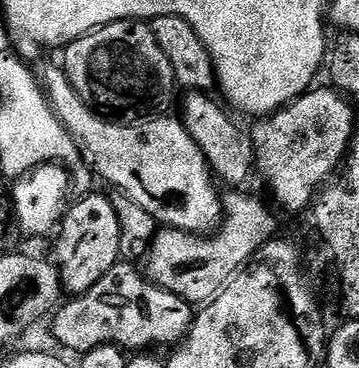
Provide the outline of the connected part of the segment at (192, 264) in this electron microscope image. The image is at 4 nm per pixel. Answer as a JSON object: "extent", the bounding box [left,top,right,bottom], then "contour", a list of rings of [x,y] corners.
{"extent":[143,190,277,306],"contour":[[[229,190],[223,196],[223,219],[216,235],[162,227],[143,261],[143,272],[151,283],[163,290],[191,305],[204,306],[214,300],[226,284],[256,257],[261,247],[277,235],[277,220],[263,201],[248,196],[245,190]]]}

